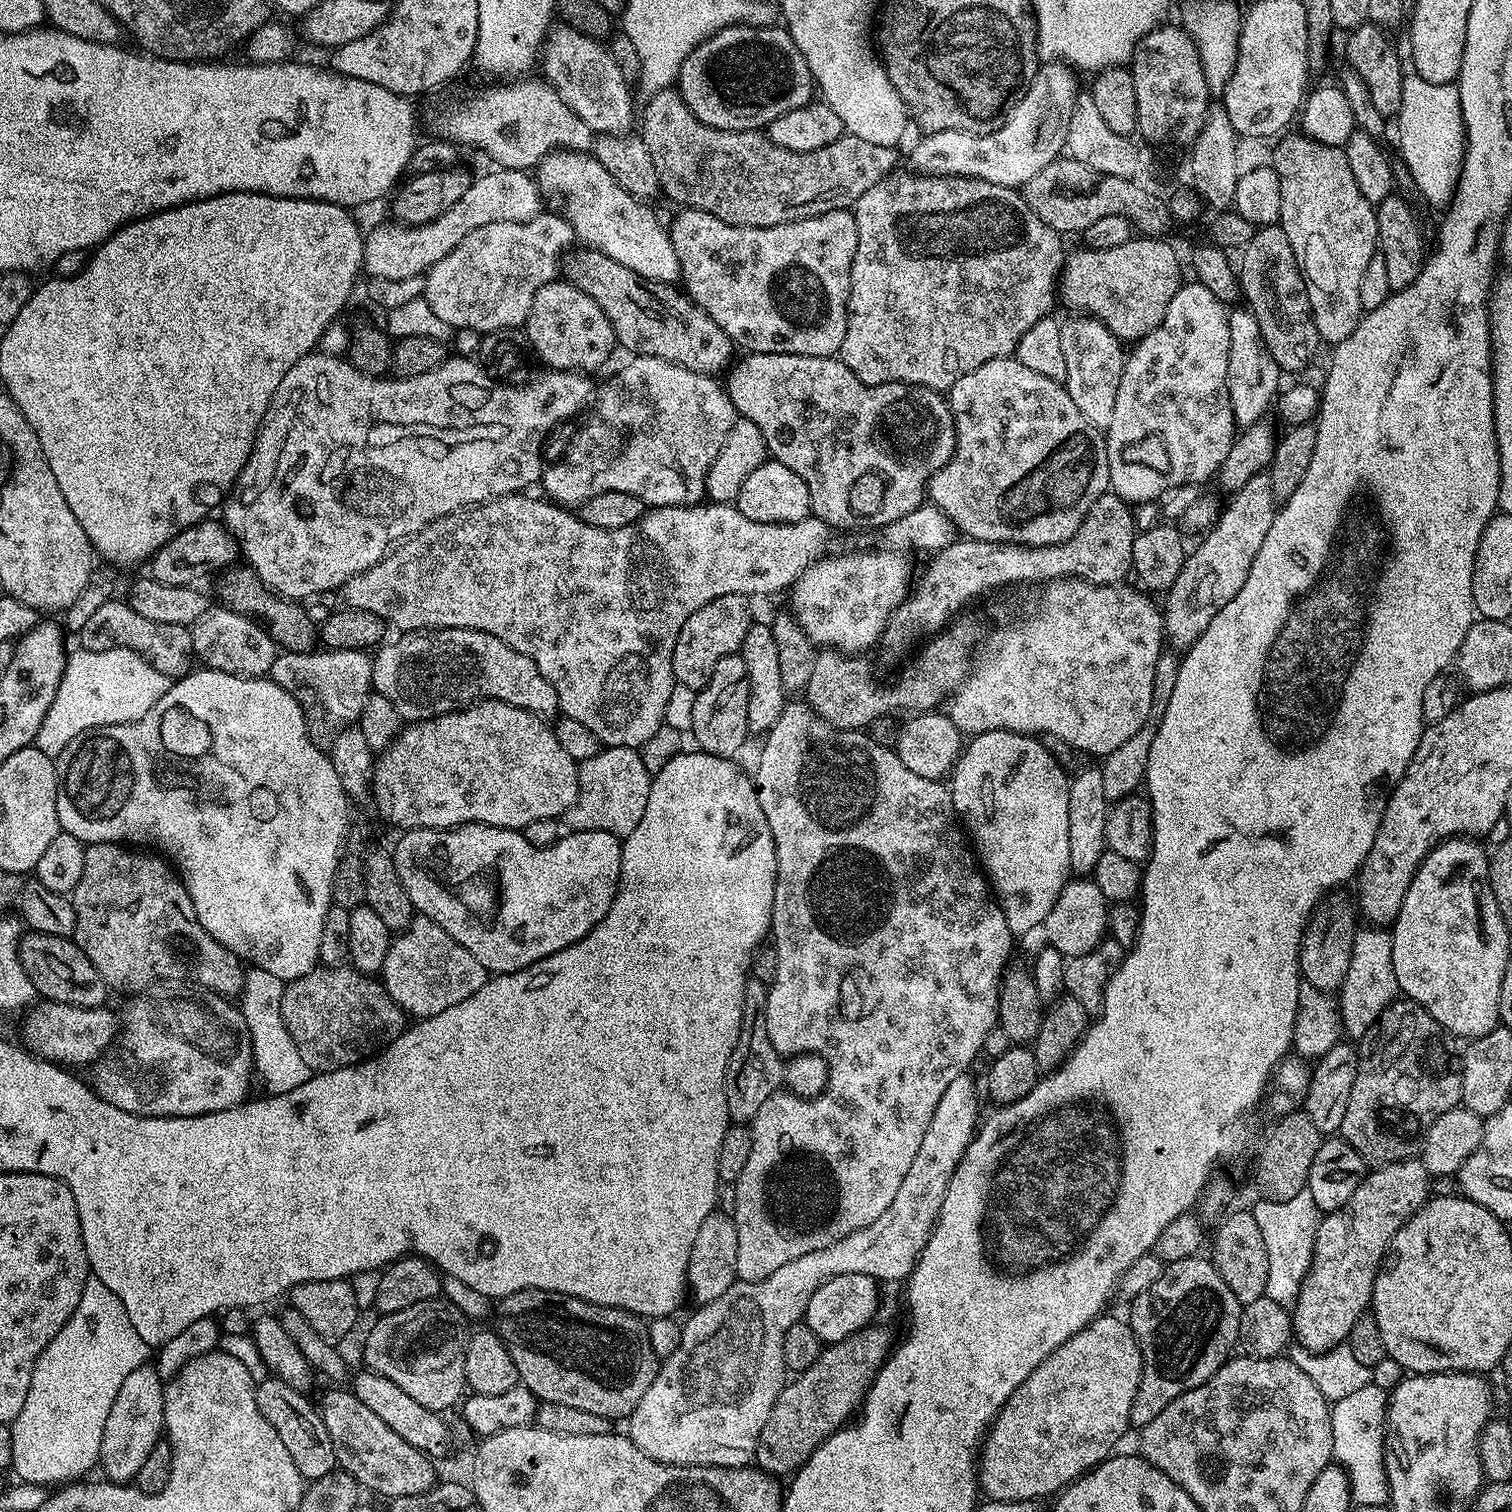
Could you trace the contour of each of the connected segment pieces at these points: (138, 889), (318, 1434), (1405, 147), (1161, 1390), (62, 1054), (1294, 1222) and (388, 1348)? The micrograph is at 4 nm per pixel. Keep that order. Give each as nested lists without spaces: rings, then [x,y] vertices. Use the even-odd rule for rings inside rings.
[[[124,844],[87,845],[84,849],[84,861],[82,862],[82,878],[78,878],[78,886],[71,892],[70,899],[76,915],[74,933],[76,944],[84,951],[86,958],[90,958],[90,962],[98,970],[98,974],[104,979],[104,983],[108,985],[109,989],[116,991],[117,988],[120,992],[128,992],[127,994],[139,994],[151,989],[155,985],[152,984],[155,980],[172,980],[168,982],[187,982],[189,985],[199,986],[209,992],[218,992],[225,998],[239,997],[240,993],[244,991],[245,965],[240,957],[235,956],[226,946],[222,946],[222,942],[218,942],[214,938],[210,938],[210,934],[206,934],[202,922],[198,922],[198,918],[194,914],[194,902],[190,902],[190,894],[186,890],[186,886],[165,857],[153,854],[148,850],[137,850],[135,847]]]
[[[267,1378],[256,1384],[256,1401],[258,1410],[262,1410],[262,1418],[274,1426],[278,1438],[282,1438],[286,1450],[290,1450],[290,1458],[294,1458],[294,1466],[303,1474],[305,1481],[311,1482],[330,1474],[337,1467],[336,1451],[332,1448],[332,1439],[322,1422],[317,1405],[308,1401],[309,1397],[298,1390],[290,1390],[286,1382],[275,1378]]]
[[[1415,74],[1405,75],[1402,82],[1402,106],[1398,117],[1400,123],[1400,157],[1412,176],[1415,191],[1420,191],[1434,207],[1447,209],[1456,192],[1456,179],[1464,161],[1464,119],[1460,110],[1460,89],[1455,83],[1435,84]]]
[[[1195,1255],[1188,1256],[1185,1260],[1171,1261],[1158,1282],[1154,1282],[1154,1286],[1131,1301],[1132,1333],[1140,1343],[1140,1353],[1144,1359],[1138,1394],[1134,1394],[1134,1406],[1130,1406],[1130,1425],[1133,1429],[1144,1429],[1150,1422],[1154,1422],[1154,1418],[1158,1418],[1158,1414],[1162,1414],[1162,1410],[1166,1410],[1166,1406],[1170,1406],[1170,1402],[1174,1402],[1174,1398],[1205,1384],[1229,1359],[1233,1351],[1231,1348],[1240,1340],[1242,1306],[1238,1298],[1234,1298],[1230,1286],[1226,1286],[1222,1274],[1218,1274],[1211,1259],[1200,1259],[1199,1255]]]
[[[40,1002],[28,1014],[29,1016],[24,1020],[25,1042],[23,1043],[39,1059],[50,1060],[61,1066],[73,1066],[72,1064],[88,1066],[99,1060],[109,1048],[113,1047],[122,1027],[117,1013],[115,1016],[108,1006],[83,1008],[69,1004]]]
[[[1307,1190],[1294,1194],[1294,1198],[1285,1200],[1257,1199],[1257,1204],[1250,1208],[1254,1222],[1258,1222],[1258,1231],[1262,1233],[1262,1242],[1266,1242],[1266,1259],[1270,1261],[1270,1271],[1266,1274],[1265,1296],[1272,1292],[1272,1299],[1285,1306],[1295,1305],[1296,1295],[1300,1293],[1302,1282],[1310,1270],[1310,1262],[1316,1245],[1318,1226],[1322,1219],[1320,1207]]]
[[[439,1299],[427,1300],[410,1306],[407,1310],[381,1315],[380,1321],[369,1330],[368,1337],[364,1340],[364,1360],[371,1371],[390,1378],[390,1382],[406,1390],[414,1402],[422,1402],[426,1410],[444,1414],[447,1413],[447,1408],[455,1406],[456,1399],[458,1404],[466,1392],[466,1352],[470,1328],[467,1328],[469,1325],[459,1310],[440,1303]]]

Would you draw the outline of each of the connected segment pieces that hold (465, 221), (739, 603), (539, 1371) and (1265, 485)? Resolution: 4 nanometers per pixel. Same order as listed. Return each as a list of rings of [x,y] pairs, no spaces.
[[[500,168],[496,172],[488,172],[469,183],[466,194],[446,210],[436,220],[415,226],[405,226],[399,222],[380,224],[364,237],[363,271],[369,277],[401,280],[411,276],[424,276],[429,268],[433,268],[446,254],[466,238],[466,234],[474,234],[478,226],[490,226],[490,222],[527,222],[541,215],[540,199],[542,193],[539,184],[527,171],[514,168]]]
[[[726,594],[722,598],[714,598],[702,610],[690,614],[686,626],[678,634],[678,642],[674,646],[672,669],[676,675],[677,685],[682,689],[705,688],[714,674],[714,666],[722,662],[722,658],[735,656],[744,645],[748,629],[754,623],[752,612],[748,609],[749,597],[738,594]]]
[[[527,1288],[521,1292],[510,1292],[501,1300],[504,1301],[497,1308],[495,1305],[494,1308],[494,1316],[496,1312],[494,1331],[507,1344],[510,1358],[514,1358],[514,1366],[520,1375],[519,1383],[529,1388],[535,1394],[537,1401],[559,1402],[562,1406],[574,1406],[577,1410],[590,1410],[590,1414],[602,1414],[613,1422],[619,1421],[619,1416],[621,1418],[631,1416],[638,1406],[642,1394],[646,1394],[646,1390],[650,1390],[650,1382],[654,1382],[662,1363],[661,1358],[655,1354],[654,1346],[651,1345],[651,1339],[648,1336],[649,1325],[641,1317],[637,1316],[635,1312],[627,1312],[621,1308],[611,1308],[601,1304],[591,1304],[576,1296],[567,1296],[561,1292],[544,1292],[541,1288]]]
[[[1266,474],[1251,477],[1241,489],[1233,491],[1232,501],[1223,505],[1220,517],[1211,528],[1203,533],[1204,541],[1196,549],[1189,551],[1184,558],[1184,565],[1174,578],[1172,587],[1166,593],[1168,601],[1162,604],[1164,617],[1164,635],[1173,649],[1187,650],[1214,622],[1214,618],[1242,590],[1242,582],[1246,582],[1246,574],[1250,574],[1250,566],[1258,554],[1258,546],[1262,546],[1262,538],[1266,538],[1266,530],[1270,530],[1272,520],[1278,511],[1278,501],[1274,498],[1274,490],[1270,486],[1270,478]]]

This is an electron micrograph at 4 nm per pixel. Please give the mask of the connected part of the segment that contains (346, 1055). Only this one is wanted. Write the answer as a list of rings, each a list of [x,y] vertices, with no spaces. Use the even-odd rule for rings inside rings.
[[[317,966],[302,978],[285,983],[282,994],[282,1022],[286,1030],[290,1030],[290,1038],[294,1038],[298,1054],[302,1054],[306,1066],[310,1066],[313,1073],[333,1072],[339,1068],[363,1064],[387,1044],[394,1044],[404,1032],[406,1014],[392,1001],[379,979],[357,972],[351,966]]]

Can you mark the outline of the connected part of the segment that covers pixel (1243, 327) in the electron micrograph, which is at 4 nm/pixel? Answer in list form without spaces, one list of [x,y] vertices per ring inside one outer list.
[[[1247,307],[1232,308],[1228,313],[1230,326],[1230,358],[1228,359],[1228,393],[1230,394],[1230,410],[1234,414],[1237,425],[1246,429],[1261,421],[1264,411],[1273,407],[1281,387],[1282,370],[1278,362],[1270,354],[1266,342],[1262,338],[1265,325],[1261,317],[1255,316]]]

